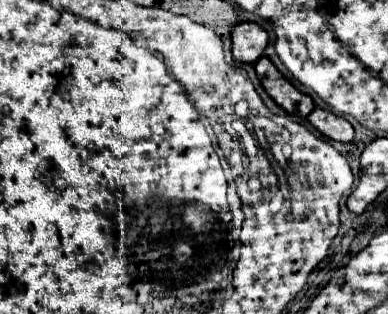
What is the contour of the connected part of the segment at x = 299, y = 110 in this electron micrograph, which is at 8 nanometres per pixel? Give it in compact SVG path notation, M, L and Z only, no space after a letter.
M260 57L256 63L258 79L262 81L266 93L290 115L308 117L314 109L314 101L310 95L300 93L288 79L282 77L282 73L272 65L268 57Z

